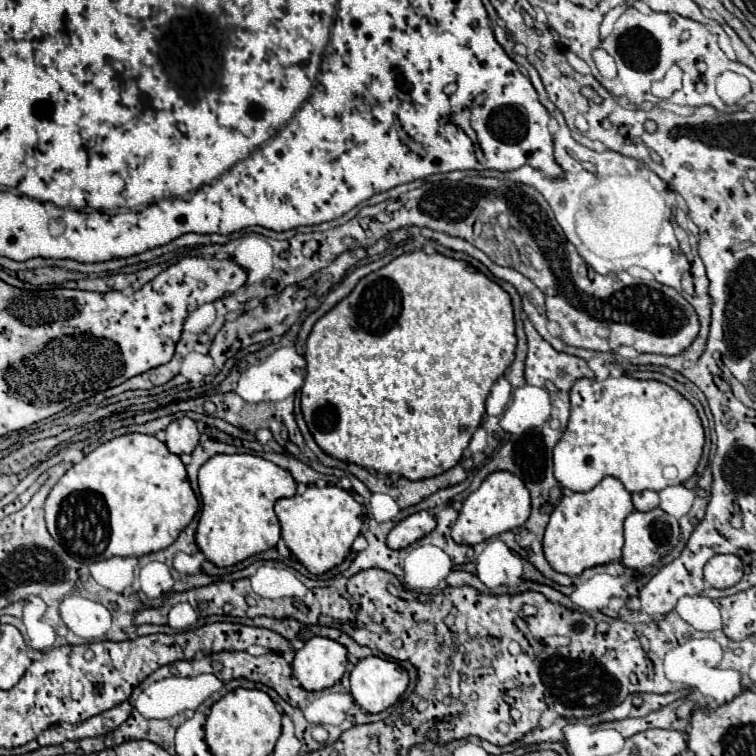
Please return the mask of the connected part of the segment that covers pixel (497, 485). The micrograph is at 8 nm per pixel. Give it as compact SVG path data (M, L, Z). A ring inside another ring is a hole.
M493 472L463 502L459 518L453 524L451 536L457 544L475 546L475 544L481 544L501 532L523 526L525 520L529 518L529 514L531 514L531 496L529 496L525 484L511 472Z

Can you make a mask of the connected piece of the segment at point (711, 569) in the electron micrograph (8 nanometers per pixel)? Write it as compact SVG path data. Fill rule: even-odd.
M717 554L705 564L705 582L713 588L731 588L743 576L743 564L733 554Z

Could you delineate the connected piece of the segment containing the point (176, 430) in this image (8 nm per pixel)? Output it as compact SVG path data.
M179 418L175 422L171 422L165 428L165 444L169 448L171 454L191 454L195 450L195 446L199 444L199 432L197 432L197 424L191 418Z

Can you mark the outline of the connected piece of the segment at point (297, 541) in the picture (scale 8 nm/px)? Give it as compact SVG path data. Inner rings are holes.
M307 486L303 494L279 500L275 504L275 514L281 522L281 540L285 546L311 574L317 576L329 572L345 560L353 540L361 532L365 508L355 500L353 492L343 488Z

